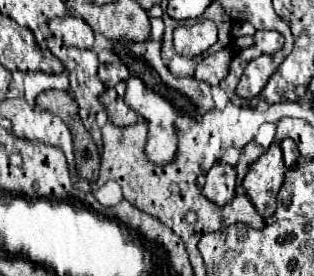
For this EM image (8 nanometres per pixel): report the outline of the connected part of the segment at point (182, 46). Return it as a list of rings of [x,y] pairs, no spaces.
[[[209,19],[199,20],[192,26],[179,25],[173,32],[176,52],[182,56],[200,56],[218,40],[216,24]]]

